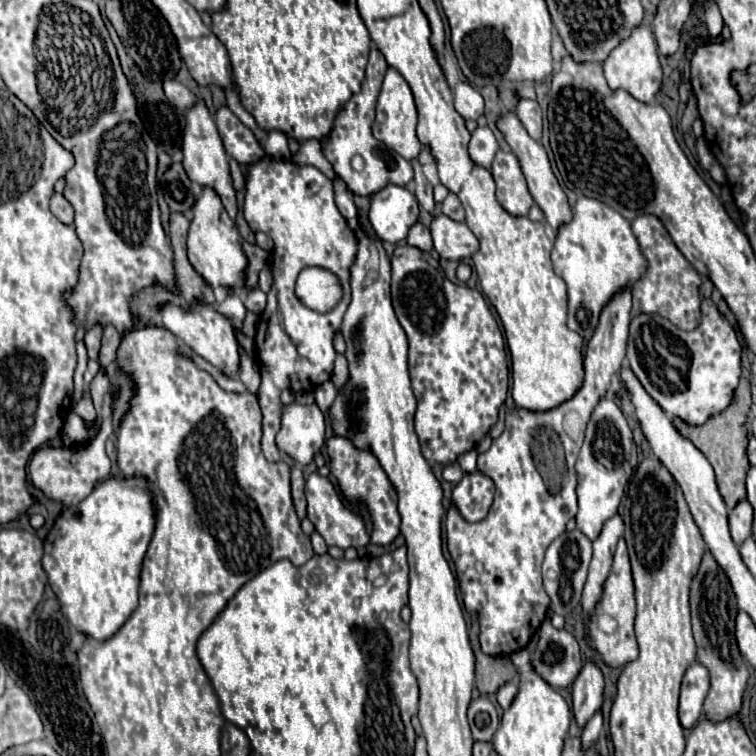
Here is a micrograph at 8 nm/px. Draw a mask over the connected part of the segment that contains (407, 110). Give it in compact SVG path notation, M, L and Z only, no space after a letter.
M389 68L387 74L385 74L381 94L377 98L375 126L377 126L377 130L373 130L373 136L377 140L381 140L387 148L395 150L405 160L413 160L413 158L419 156L421 144L419 144L419 140L415 136L415 126L417 126L415 100L413 100L409 84L405 82L405 78L395 68Z

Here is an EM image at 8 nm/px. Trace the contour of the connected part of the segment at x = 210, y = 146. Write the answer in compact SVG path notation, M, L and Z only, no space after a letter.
M197 100L197 104L187 112L185 120L187 120L187 126L185 126L185 134L183 134L183 168L189 176L189 180L197 186L215 190L217 196L221 198L229 218L235 218L237 216L237 200L235 200L235 188L233 188L231 174L229 174L229 162L225 156L225 148L221 144L217 126L215 126L207 106L203 104L203 100Z

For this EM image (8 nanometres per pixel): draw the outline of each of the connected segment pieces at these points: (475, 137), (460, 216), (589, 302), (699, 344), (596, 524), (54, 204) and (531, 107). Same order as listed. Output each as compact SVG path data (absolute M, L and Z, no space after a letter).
M487 126L477 128L477 130L471 134L469 156L471 156L471 160L473 160L475 164L491 164L497 150L499 150L497 140L495 140L493 132L491 132Z
M449 194L445 200L443 200L443 206L441 206L441 212L445 216L449 216L451 220L465 220L465 210L461 208L461 202L457 200L457 196Z
M587 196L577 200L573 220L559 230L551 258L555 264L555 274L567 284L567 326L585 340L593 334L599 312L611 296L623 286L631 286L647 268L637 238L631 232L631 224L611 206Z
M703 298L701 322L691 332L683 332L669 324L669 320L653 314L633 318L627 360L647 394L665 412L671 412L691 426L701 426L721 414L731 404L741 376L741 344L711 298Z
M603 396L591 414L591 420L585 430L583 446L579 450L575 464L577 500L579 500L579 512L575 520L577 520L577 528L591 540L597 538L603 522L613 514L617 514L621 496L625 492L625 486L629 484L635 466L637 466L637 452L635 452L631 428L621 408L615 404L615 400Z
M53 194L53 198L51 198L51 212L63 224L73 224L73 206L63 198L63 194Z
M521 100L517 106L517 118L521 120L521 124L525 126L525 130L533 140L541 140L543 114L541 114L541 106L535 100Z

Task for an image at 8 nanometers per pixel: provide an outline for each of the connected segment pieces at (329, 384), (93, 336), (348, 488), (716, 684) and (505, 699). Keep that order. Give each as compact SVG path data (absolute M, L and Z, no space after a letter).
M327 380L321 386L317 386L314 390L315 402L323 412L327 412L331 408L331 404L337 398L337 390L332 380Z
M93 326L93 328L85 334L85 348L87 348L87 354L89 354L91 360L97 360L99 346L101 346L101 332L103 332L101 326Z
M333 434L327 440L327 454L329 454L331 474L337 478L345 500L351 504L361 504L369 512L371 522L373 522L371 542L383 544L383 546L391 544L399 536L401 516L397 512L397 490L389 482L385 470L379 466L379 460L369 450L357 448L351 442L351 438L343 438L339 434Z
M705 552L701 568L691 584L691 618L693 618L693 638L697 642L697 658L711 674L711 690L703 704L703 716L719 724L723 720L735 718L743 706L743 694L747 690L749 666L743 660L737 640L735 640L735 614L737 600L731 584L719 564L709 552Z
M507 682L507 684L503 684L503 686L499 688L499 692L497 692L497 702L499 702L499 706L501 706L503 710L507 710L507 708L511 706L511 702L515 700L515 696L517 696L517 684L515 684L515 682Z

